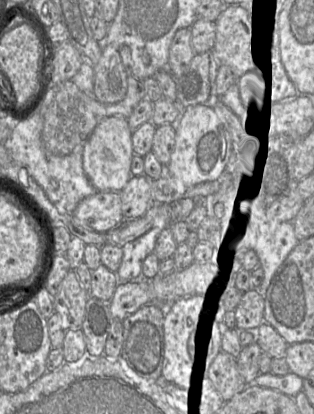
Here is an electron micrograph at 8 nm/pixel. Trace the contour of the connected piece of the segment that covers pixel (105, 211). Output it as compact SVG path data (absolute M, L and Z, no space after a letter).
M96 191L81 200L72 215L90 230L106 234L123 220L119 192Z

